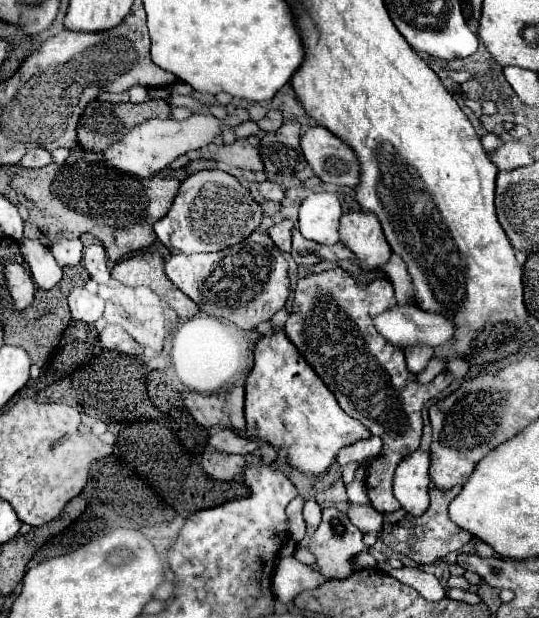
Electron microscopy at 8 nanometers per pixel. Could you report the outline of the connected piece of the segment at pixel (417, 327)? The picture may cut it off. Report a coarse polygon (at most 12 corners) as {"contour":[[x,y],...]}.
{"contour":[[397,306],[373,320],[399,348],[441,346],[453,322],[419,306]]}

